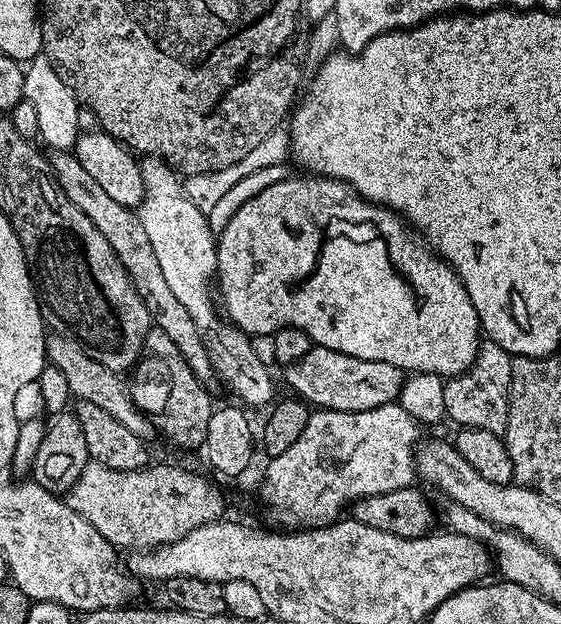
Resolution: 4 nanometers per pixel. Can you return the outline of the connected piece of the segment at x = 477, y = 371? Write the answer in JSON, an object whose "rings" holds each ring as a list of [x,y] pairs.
{"rings":[[[490,340],[480,341],[479,351],[473,364],[464,374],[448,378],[445,388],[445,412],[456,427],[485,428],[485,432],[503,436],[507,432],[509,416],[509,384],[513,376],[512,355],[501,348],[501,344]]]}

